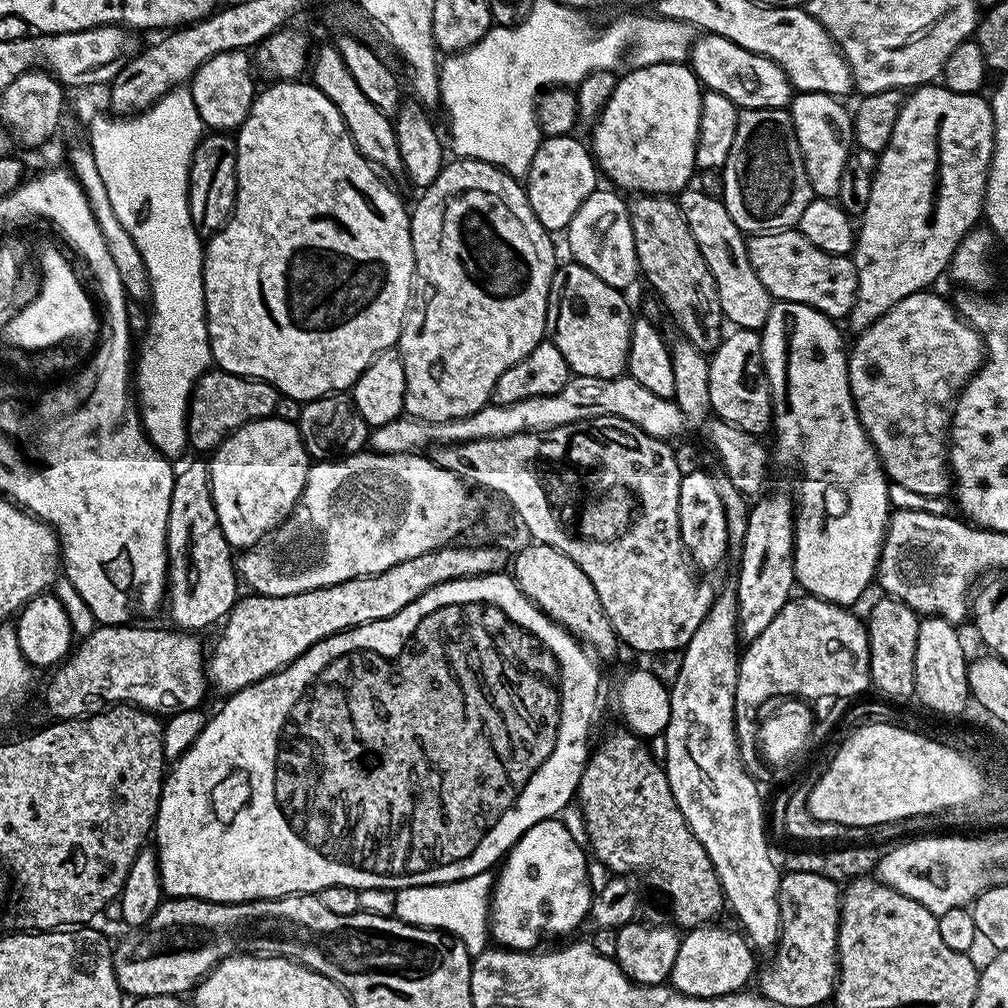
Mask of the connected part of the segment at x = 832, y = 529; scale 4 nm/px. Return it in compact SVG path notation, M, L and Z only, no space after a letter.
M776 300L773 303L772 309L770 310L770 314L766 318L766 322L764 323L764 327L759 329L760 333L760 357L762 358L762 362L764 363L764 375L768 378L768 389L772 392L772 422L771 427L776 428L776 452L774 448L774 456L781 460L784 464L797 464L800 467L800 496L798 492L798 503L795 505L794 511L796 514L796 545L794 546L794 570L796 571L796 582L797 585L807 595L817 596L820 600L829 600L832 604L842 604L845 606L855 605L855 600L859 598L860 595L863 594L864 591L868 588L868 583L873 583L876 567L878 566L878 562L880 561L880 547L882 546L882 542L884 541L884 532L888 529L888 518L890 515L890 503L888 498L888 490L890 487L890 481L887 476L884 475L884 469L880 467L880 459L876 456L876 451L872 448L872 443L868 440L868 435L865 434L863 426L860 424L860 419L858 418L858 414L856 413L856 407L854 406L854 402L852 401L852 391L850 390L850 386L848 385L848 357L846 355L846 344L844 348L844 340L840 337L840 332L836 329L837 321L833 319L831 316L824 315L823 312L819 312L817 308L811 308L809 304L799 304L798 302L790 302L789 300Z

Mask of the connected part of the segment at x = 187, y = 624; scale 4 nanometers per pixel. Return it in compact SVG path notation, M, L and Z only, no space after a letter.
M192 458L184 469L176 472L176 481L174 482L174 490L170 494L170 518L168 519L168 586L166 593L166 612L172 615L171 623L180 630L200 630L196 628L208 628L211 624L219 625L224 617L228 615L229 610L236 604L238 599L238 591L236 592L236 584L238 585L238 564L234 559L234 549L232 545L226 542L226 534L222 534L222 526L218 522L218 510L214 506L214 498L212 497L212 469L209 461L204 458Z

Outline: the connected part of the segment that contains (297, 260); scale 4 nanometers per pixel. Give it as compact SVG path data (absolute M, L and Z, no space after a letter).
M280 80L272 82L268 89L261 91L255 102L250 106L246 122L242 122L242 126L235 133L236 141L236 206L232 209L232 215L228 217L228 223L207 241L204 248L204 309L208 315L208 341L212 347L212 359L215 367L221 368L223 372L230 374L238 374L239 376L251 376L254 380L264 380L267 384L275 386L281 397L292 400L300 400L299 402L307 402L316 400L320 396L330 396L333 394L344 394L351 389L356 383L356 379L360 377L366 370L366 366L372 361L377 354L385 352L388 348L393 347L400 339L400 331L404 325L404 315L408 313L409 303L414 295L414 277L416 274L416 263L414 262L414 250L412 249L412 221L410 219L409 209L404 209L404 204L400 201L400 196L391 188L391 183L385 182L382 179L381 173L369 164L366 157L354 146L354 142L348 133L346 122L342 118L342 114L338 114L338 106L334 106L334 102L330 102L330 98L326 98L326 94L322 94L322 90L317 88L311 82L301 82L295 80Z

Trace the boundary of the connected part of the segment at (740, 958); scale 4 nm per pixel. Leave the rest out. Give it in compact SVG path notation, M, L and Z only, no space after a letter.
M716 922L702 924L698 928L687 929L680 937L670 983L682 994L690 994L690 998L718 998L747 989L752 971L753 976L757 971L757 953L747 935L735 927L719 928L718 925Z

